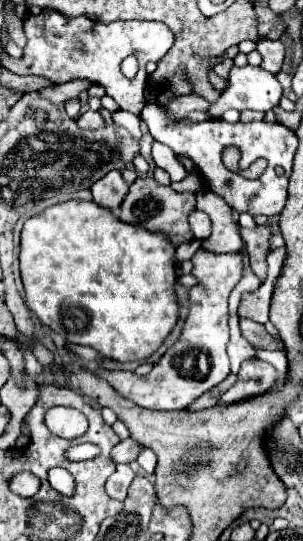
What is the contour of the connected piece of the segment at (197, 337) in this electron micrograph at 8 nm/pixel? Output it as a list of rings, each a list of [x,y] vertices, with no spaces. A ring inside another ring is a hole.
[[[199,249],[193,257],[191,275],[197,279],[197,285],[189,289],[189,315],[183,323],[181,335],[175,345],[171,345],[159,363],[147,375],[135,375],[131,371],[109,371],[103,367],[89,369],[91,373],[105,379],[121,397],[127,397],[139,407],[175,411],[189,407],[205,391],[219,385],[229,371],[229,357],[225,347],[229,343],[229,293],[245,275],[245,255],[235,253],[213,253]],[[203,357],[203,363],[201,363]]]

